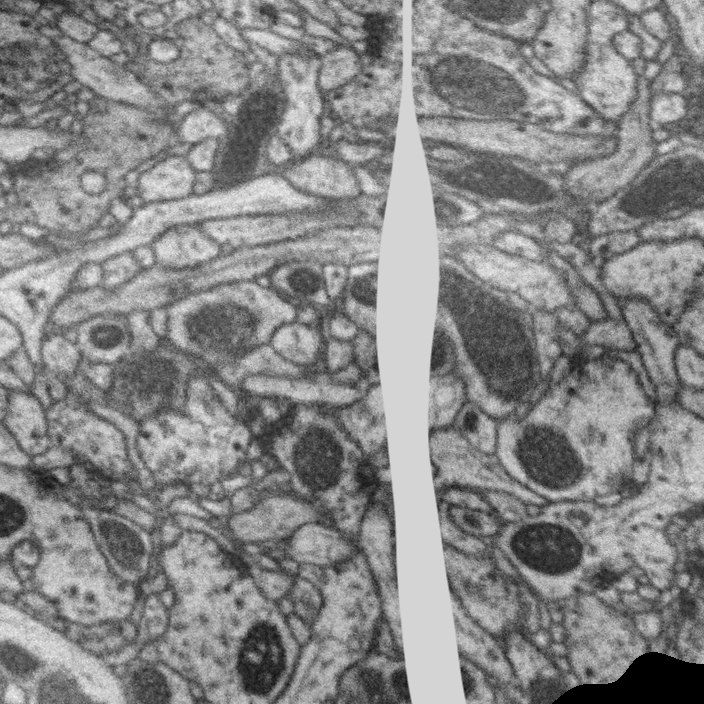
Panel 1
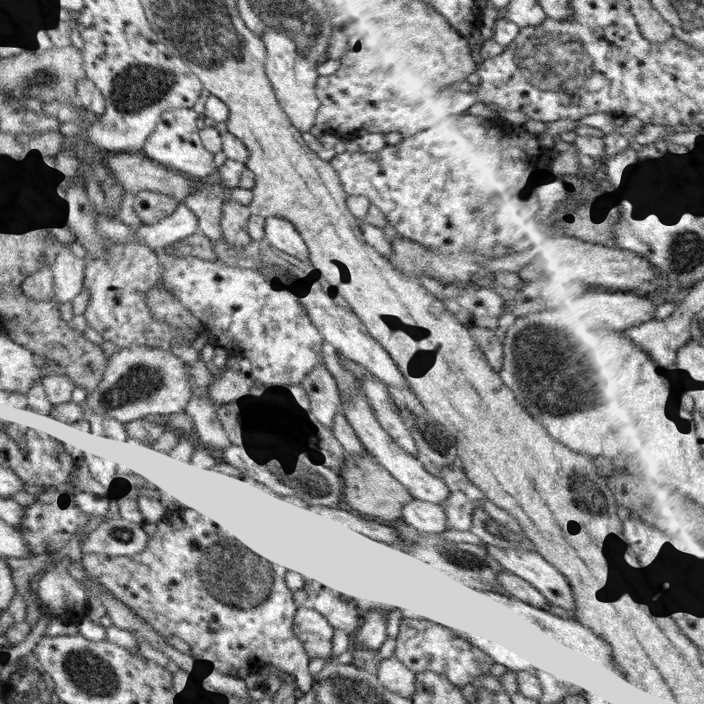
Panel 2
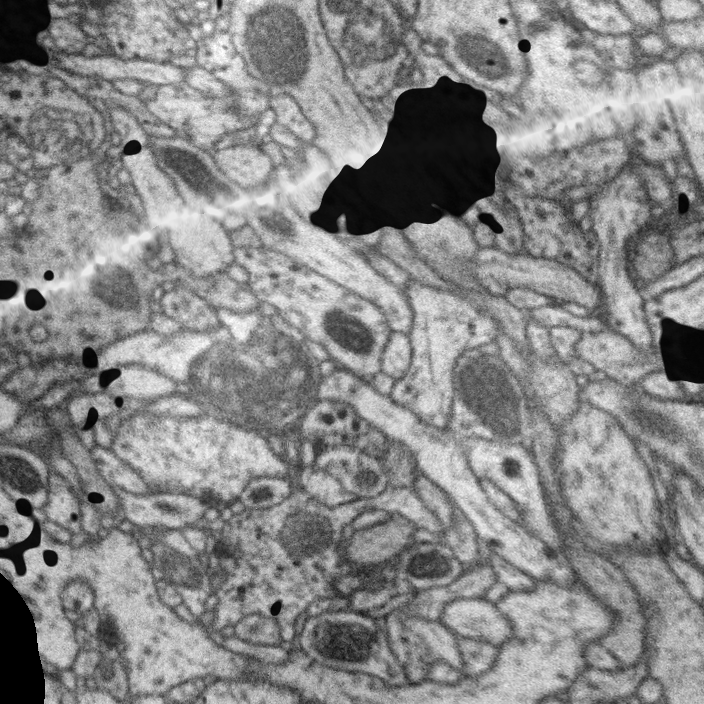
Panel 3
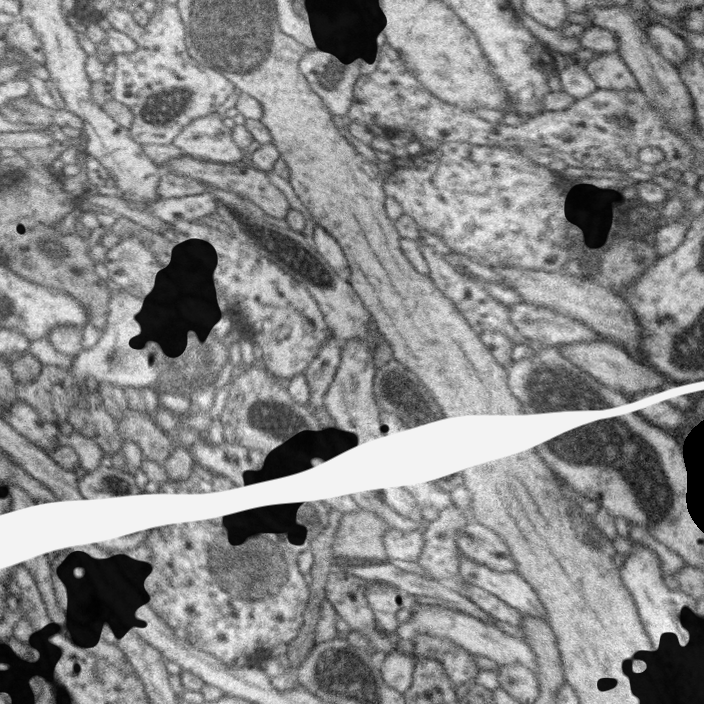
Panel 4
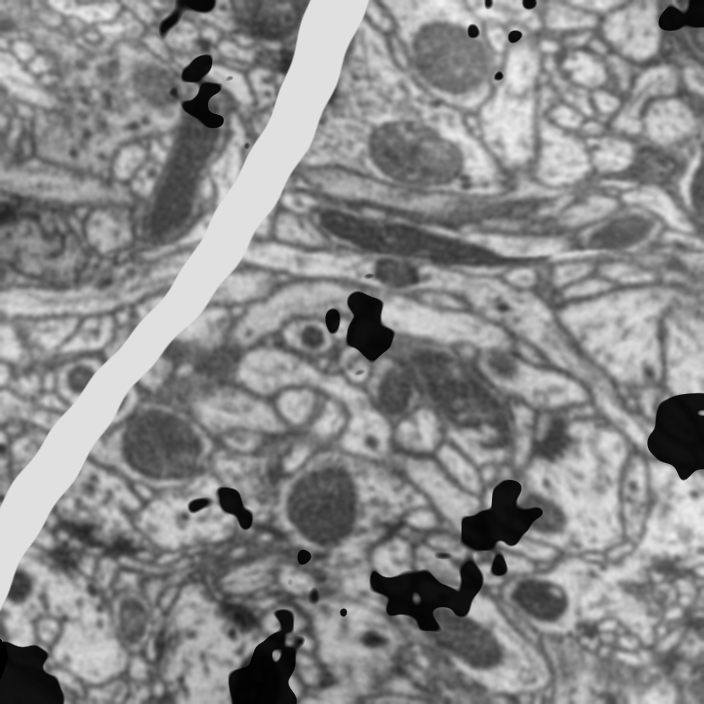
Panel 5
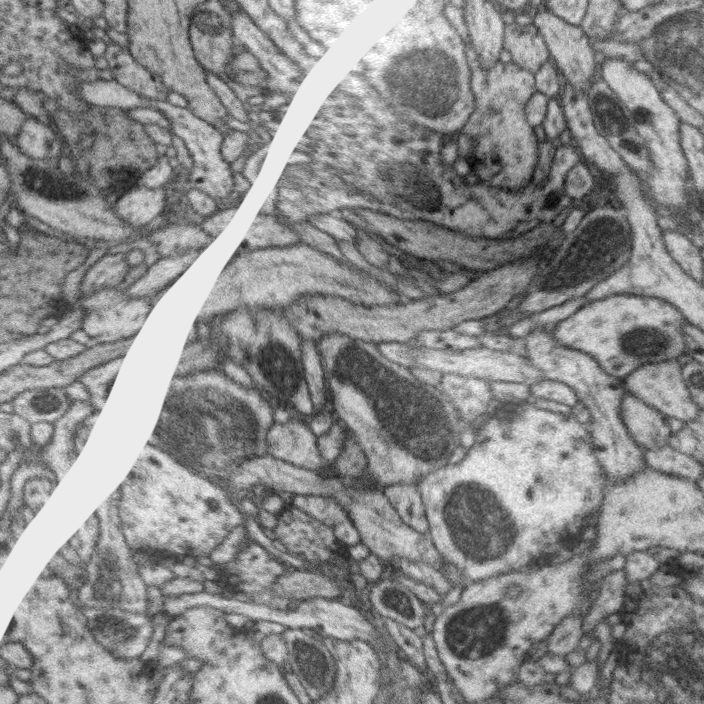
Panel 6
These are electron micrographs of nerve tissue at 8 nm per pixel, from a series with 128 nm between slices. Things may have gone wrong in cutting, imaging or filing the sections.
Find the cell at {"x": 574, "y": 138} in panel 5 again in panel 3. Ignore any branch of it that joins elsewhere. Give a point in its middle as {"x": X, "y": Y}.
{"x": 552, "y": 86}

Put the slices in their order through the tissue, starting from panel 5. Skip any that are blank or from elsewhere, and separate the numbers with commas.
5, 1, 6, 3, 4, 2

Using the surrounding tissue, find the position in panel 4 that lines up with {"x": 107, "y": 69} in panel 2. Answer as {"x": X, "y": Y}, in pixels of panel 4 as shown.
{"x": 142, "y": 93}

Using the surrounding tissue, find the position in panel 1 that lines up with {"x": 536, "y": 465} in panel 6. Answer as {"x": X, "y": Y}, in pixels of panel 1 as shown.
{"x": 603, "y": 415}

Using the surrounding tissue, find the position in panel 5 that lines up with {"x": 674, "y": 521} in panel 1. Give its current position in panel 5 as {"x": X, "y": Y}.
{"x": 665, "y": 577}

